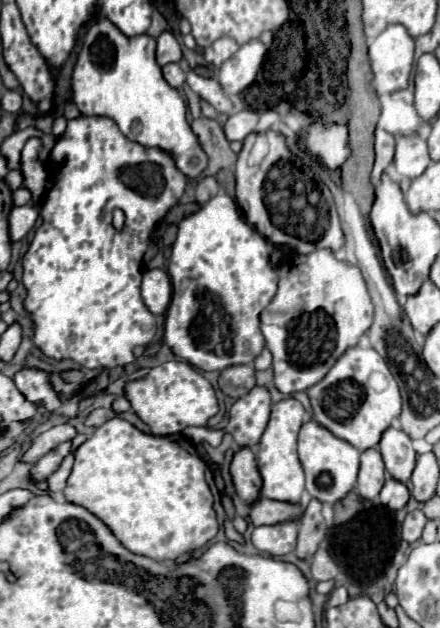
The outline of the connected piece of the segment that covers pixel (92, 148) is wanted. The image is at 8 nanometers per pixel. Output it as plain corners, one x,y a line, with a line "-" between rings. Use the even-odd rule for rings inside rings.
81,116
75,118
67,124
67,130
63,136
57,138
57,144
51,150
51,158
55,162
61,162
63,166
59,168
59,172
55,174
55,186
47,192
47,200
43,200
41,204
41,216
43,216
43,224
39,226
39,230
35,232
35,238
23,258
23,284
27,288
27,300
25,300
25,308
31,312
33,320
35,320
35,346
47,356
47,358
55,358
55,360
63,360
63,358
71,358
75,362
79,362
83,368
115,368
115,366
125,366
133,360
133,348
135,346
145,346
153,340
155,336
155,316
149,312
149,308
145,308
145,302
141,300
141,258
145,254
147,248
147,240
151,230
155,228
155,224
165,216
165,212
175,206
179,202
179,198
185,192
185,184
187,184
187,176
179,172
173,156
161,148
147,148
141,146
137,142
127,140
121,130
115,126
113,120
109,118
97,118
97,116
-
115,208
121,208
125,212
125,224
123,230
117,232
111,226
111,212

